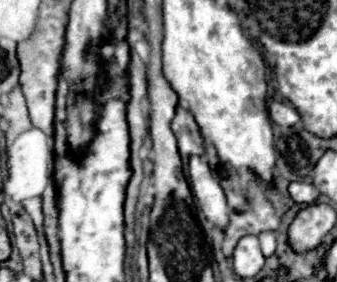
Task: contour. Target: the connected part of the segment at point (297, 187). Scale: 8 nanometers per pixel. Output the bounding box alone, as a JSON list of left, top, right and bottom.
[288,182,320,204]

